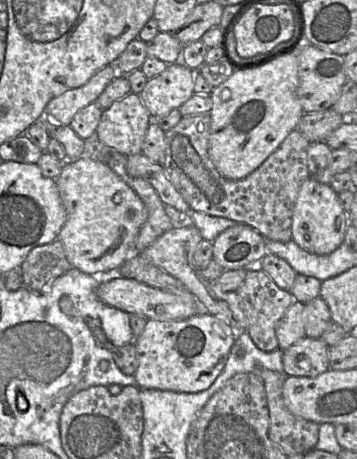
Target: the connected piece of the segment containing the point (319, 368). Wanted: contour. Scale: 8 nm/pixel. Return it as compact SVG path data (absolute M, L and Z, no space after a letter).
M304 337L283 350L286 376L317 377L329 370L329 346L320 339Z

